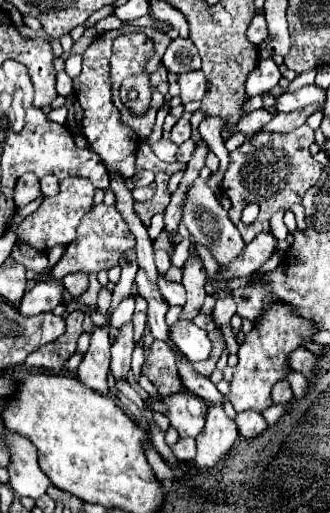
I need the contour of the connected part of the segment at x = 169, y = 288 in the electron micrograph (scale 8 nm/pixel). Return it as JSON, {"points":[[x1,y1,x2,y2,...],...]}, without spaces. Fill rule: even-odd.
{"points":[[160,275,156,285,160,287,160,295,164,295,168,305,184,305,186,303,186,291,184,291,182,283,172,283,172,281,164,279,164,275]]}

